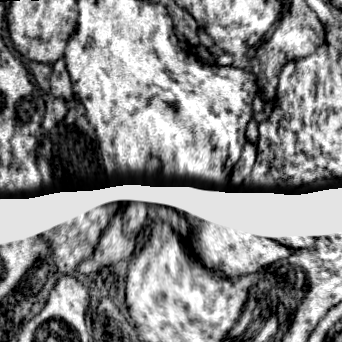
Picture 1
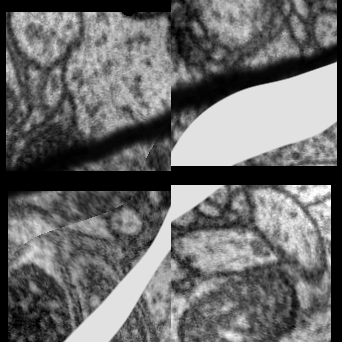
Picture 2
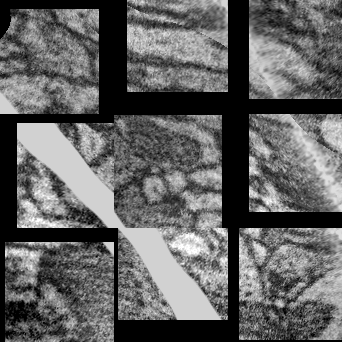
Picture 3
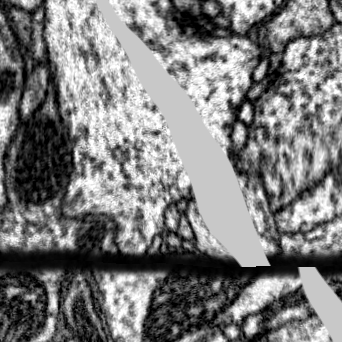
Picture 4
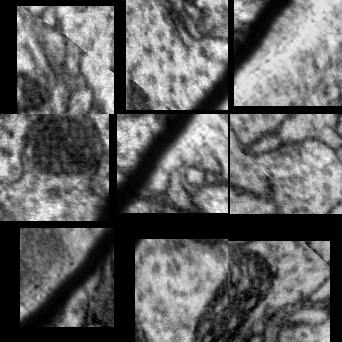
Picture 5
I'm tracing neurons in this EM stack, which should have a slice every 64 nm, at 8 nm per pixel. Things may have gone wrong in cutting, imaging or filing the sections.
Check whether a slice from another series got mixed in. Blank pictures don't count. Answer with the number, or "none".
3

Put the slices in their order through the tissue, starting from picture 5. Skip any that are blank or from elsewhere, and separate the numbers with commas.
5, 4, 1, 2

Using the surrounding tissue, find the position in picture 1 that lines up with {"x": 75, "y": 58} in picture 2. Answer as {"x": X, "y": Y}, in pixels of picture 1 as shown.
{"x": 79, "y": 56}

